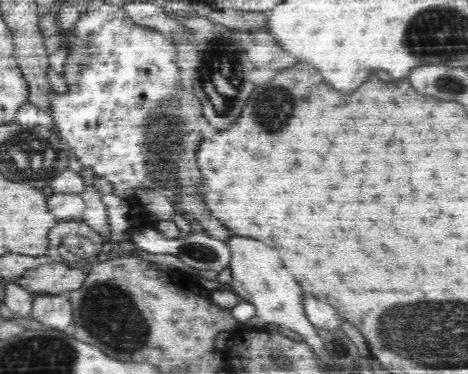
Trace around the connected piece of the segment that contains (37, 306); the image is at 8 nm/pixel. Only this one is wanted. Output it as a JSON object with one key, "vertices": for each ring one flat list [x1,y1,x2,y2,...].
{"vertices":[[35,294,29,318,55,329,67,329,73,321,72,305,67,294]]}

